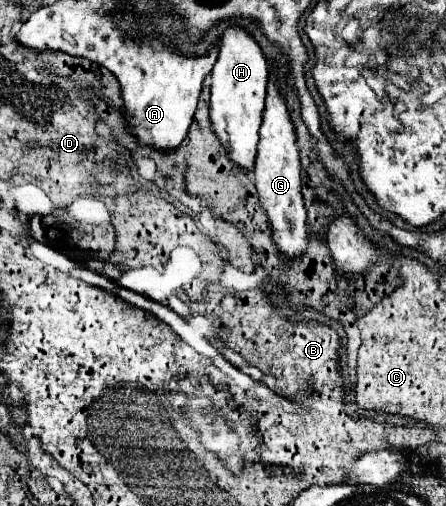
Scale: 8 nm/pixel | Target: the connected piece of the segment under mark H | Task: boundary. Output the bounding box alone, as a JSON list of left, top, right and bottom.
[209,27,267,173]

